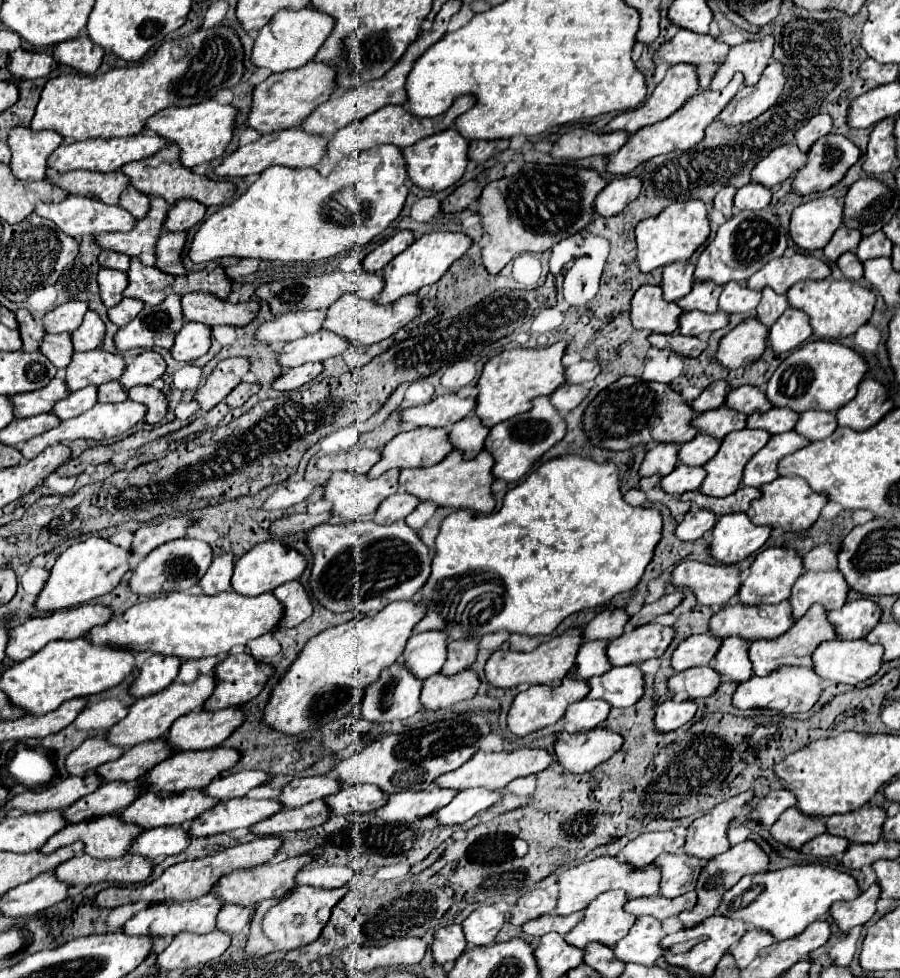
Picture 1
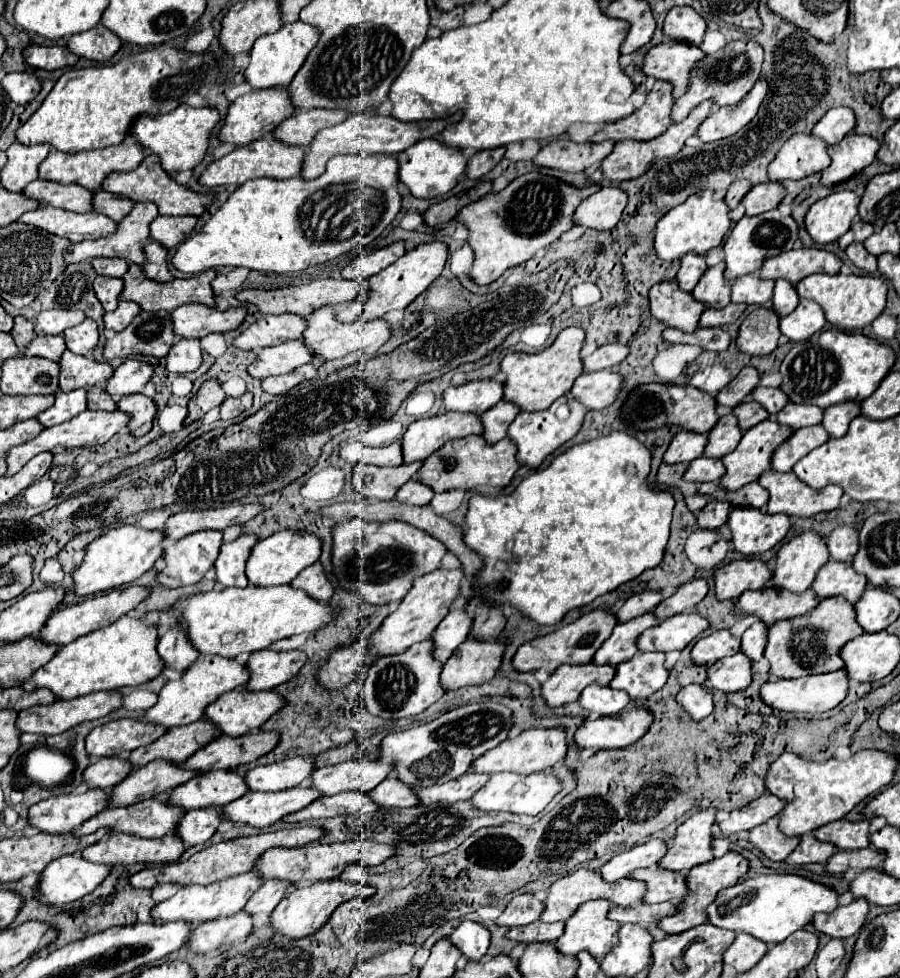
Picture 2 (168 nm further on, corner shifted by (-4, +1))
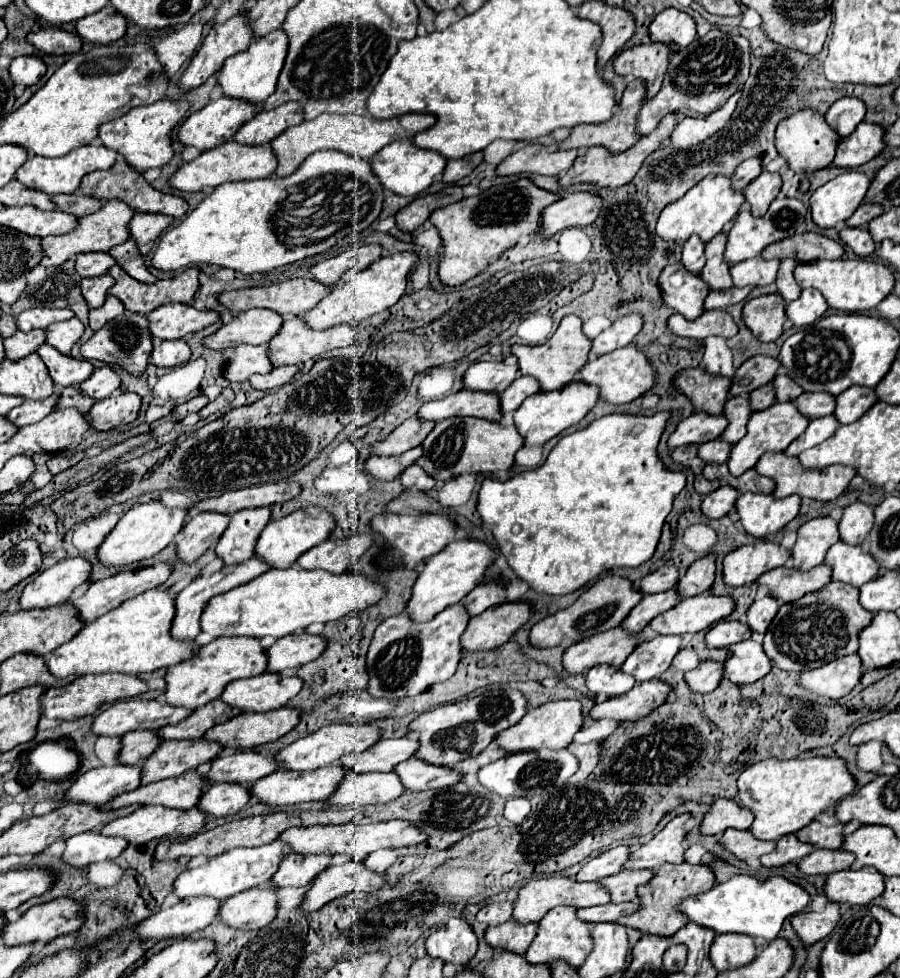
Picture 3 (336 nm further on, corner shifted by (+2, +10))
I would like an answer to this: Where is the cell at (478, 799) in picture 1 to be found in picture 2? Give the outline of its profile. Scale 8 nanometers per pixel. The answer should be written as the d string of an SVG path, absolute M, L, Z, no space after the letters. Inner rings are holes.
M493 773L489 781L471 797L471 803L481 811L509 811L509 813L537 815L547 807L547 803L559 789L561 789L559 781L551 773L539 773L527 777L515 773Z

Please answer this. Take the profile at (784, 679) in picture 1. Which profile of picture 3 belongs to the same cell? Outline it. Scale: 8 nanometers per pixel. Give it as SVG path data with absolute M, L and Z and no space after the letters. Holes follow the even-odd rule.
M849 654L801 674L801 684L819 696L837 700L847 696L859 684L861 676L861 658L857 654Z

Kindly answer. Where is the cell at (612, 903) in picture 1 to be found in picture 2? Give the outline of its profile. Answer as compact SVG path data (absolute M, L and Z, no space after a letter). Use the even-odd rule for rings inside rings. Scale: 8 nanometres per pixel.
M593 899L583 903L567 921L565 933L555 941L555 947L565 955L577 955L587 949L599 961L619 943L621 923L607 917L611 901Z

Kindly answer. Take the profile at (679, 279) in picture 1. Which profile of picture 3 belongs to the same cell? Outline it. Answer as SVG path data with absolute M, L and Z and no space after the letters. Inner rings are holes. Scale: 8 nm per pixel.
M693 234L685 246L683 246L683 266L693 272L699 274L701 268L705 266L705 244L701 242L701 238L697 234Z

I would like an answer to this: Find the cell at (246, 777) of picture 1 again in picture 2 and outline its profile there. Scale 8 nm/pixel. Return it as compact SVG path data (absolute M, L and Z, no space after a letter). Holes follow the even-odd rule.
M311 757L289 759L281 763L271 763L247 771L243 777L249 791L283 791L299 785L313 771Z

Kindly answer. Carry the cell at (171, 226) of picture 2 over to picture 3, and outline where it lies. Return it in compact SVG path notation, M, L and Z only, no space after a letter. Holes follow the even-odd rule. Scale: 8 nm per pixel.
M139 212L139 214L135 214L135 216L131 218L131 222L129 222L129 234L131 234L131 238L137 242L137 248L139 248L139 252L141 252L143 256L153 248L157 236L159 236L171 222L173 222L173 218L161 216L161 214L141 214L141 212Z

